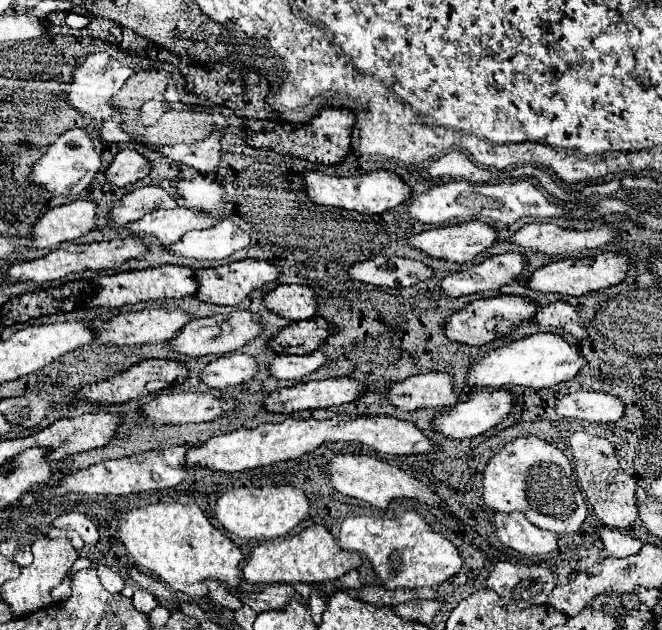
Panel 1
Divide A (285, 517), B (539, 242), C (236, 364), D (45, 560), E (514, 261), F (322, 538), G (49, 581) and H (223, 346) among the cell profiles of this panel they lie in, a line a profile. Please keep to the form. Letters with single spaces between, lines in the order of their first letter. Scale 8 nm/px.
A
B
C
D G
E
F
H

